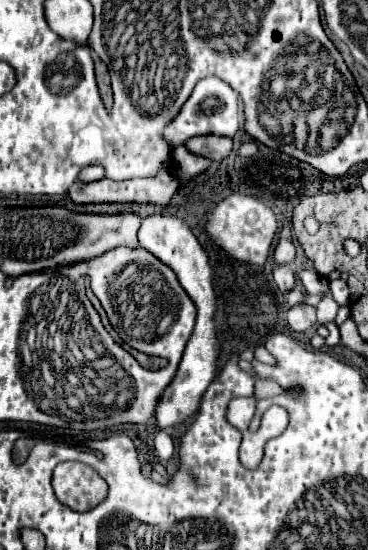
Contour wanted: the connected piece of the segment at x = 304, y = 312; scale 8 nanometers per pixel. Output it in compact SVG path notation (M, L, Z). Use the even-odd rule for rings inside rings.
M298 305L288 311L288 325L294 331L308 331L316 325L316 307Z

